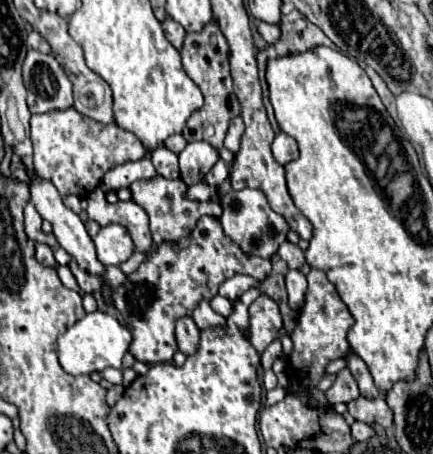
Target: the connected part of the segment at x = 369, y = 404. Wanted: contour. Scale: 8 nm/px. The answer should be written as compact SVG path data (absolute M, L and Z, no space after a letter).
M360 395L360 399L348 403L348 411L356 421L364 421L368 425L382 425L384 429L392 429L392 411L386 405L386 401L380 399L366 399Z

